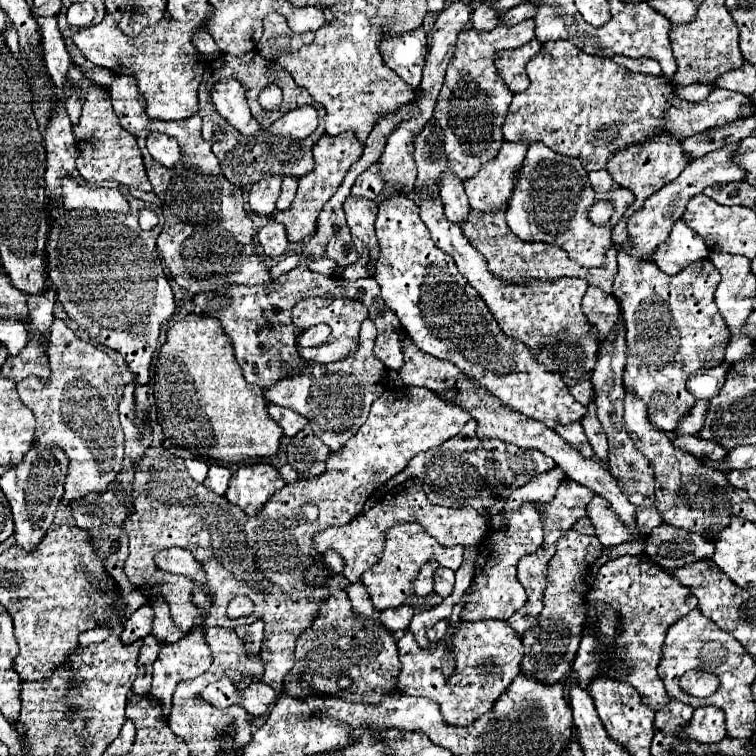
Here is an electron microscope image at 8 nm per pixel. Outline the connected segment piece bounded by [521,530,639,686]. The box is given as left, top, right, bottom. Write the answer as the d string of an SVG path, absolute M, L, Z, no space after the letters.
M567 530L559 538L557 552L549 562L547 590L543 596L545 608L539 614L539 620L535 620L535 624L531 624L531 628L523 634L523 646L525 646L525 654L521 660L523 674L535 678L545 686L559 684L567 678L583 636L585 614L583 614L581 602L595 580L595 572L607 560L619 558L625 554L639 554L639 542L627 542L615 548L603 548L595 536L583 536L575 530Z

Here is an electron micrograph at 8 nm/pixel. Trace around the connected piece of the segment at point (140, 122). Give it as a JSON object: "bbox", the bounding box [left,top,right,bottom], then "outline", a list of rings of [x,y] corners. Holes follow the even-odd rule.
{"bbox":[109,76,271,294],"outline":[[[117,76],[117,80],[109,86],[109,94],[121,126],[137,136],[149,182],[153,192],[161,198],[161,214],[165,222],[157,236],[157,248],[175,284],[191,294],[199,294],[219,292],[225,284],[269,282],[271,272],[265,258],[257,254],[257,246],[253,242],[255,228],[245,212],[243,192],[221,174],[219,160],[211,152],[211,142],[201,138],[201,116],[195,114],[177,122],[157,122],[147,118],[143,96],[139,96],[135,78],[131,76]],[[153,130],[165,132],[179,142],[183,152],[183,164],[179,164],[179,168],[163,168],[149,156],[145,138]]]}

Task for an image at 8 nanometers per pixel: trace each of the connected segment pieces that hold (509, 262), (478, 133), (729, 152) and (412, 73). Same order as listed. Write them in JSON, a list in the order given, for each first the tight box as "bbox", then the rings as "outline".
[{"bbox":[461,212,621,294],"outline":[[[473,212],[467,220],[467,224],[461,224],[463,234],[471,242],[473,248],[483,254],[493,276],[499,276],[503,280],[509,280],[511,284],[526,283],[538,280],[541,282],[551,282],[563,276],[577,276],[581,280],[587,280],[593,286],[599,286],[603,292],[611,294],[611,284],[617,272],[617,250],[621,246],[613,246],[611,252],[607,252],[607,264],[601,268],[583,268],[575,260],[569,258],[569,254],[555,244],[545,244],[545,242],[523,242],[519,240],[505,222],[505,214],[499,212],[499,216],[483,216],[483,212]]]},{"bbox":[413,20,535,192],"outline":[[[523,20],[515,26],[505,26],[499,24],[489,32],[483,30],[463,30],[457,38],[457,50],[455,56],[451,58],[451,64],[447,68],[445,74],[445,82],[435,106],[433,116],[425,122],[423,130],[417,134],[415,142],[413,142],[413,160],[417,164],[417,182],[415,182],[415,190],[417,192],[425,192],[425,188],[439,184],[443,174],[453,174],[459,180],[471,180],[483,164],[487,164],[489,160],[493,160],[503,144],[503,134],[501,134],[501,126],[505,122],[505,112],[511,104],[511,96],[513,92],[505,86],[503,78],[499,76],[499,70],[495,68],[495,54],[501,50],[509,50],[509,48],[519,48],[523,44],[527,44],[529,40],[535,38],[535,20]]]},{"bbox":[627,142,747,258],"outline":[[[739,142],[727,144],[727,146],[723,146],[723,148],[715,150],[715,152],[709,152],[707,156],[701,156],[701,158],[693,160],[681,172],[681,176],[667,182],[659,192],[649,196],[645,200],[645,206],[629,218],[627,226],[629,226],[629,236],[633,240],[633,250],[629,250],[629,254],[633,254],[635,258],[643,258],[647,252],[653,252],[663,240],[667,240],[667,236],[673,230],[675,222],[681,220],[681,216],[683,216],[683,212],[687,208],[687,202],[695,194],[701,194],[707,186],[745,180],[747,172],[737,164],[737,156],[739,156]]]},{"bbox":[381,30,427,88],"outline":[[[423,30],[395,36],[381,44],[383,62],[395,70],[409,86],[417,88],[427,56],[427,38]]]}]

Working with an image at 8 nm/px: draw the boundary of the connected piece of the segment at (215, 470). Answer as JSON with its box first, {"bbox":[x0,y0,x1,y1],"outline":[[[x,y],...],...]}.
{"bbox":[203,464,231,496],"outline":[[[213,464],[213,466],[209,468],[209,474],[207,474],[207,478],[205,478],[203,484],[205,484],[209,490],[217,492],[219,496],[225,496],[229,478],[231,478],[231,472],[229,472],[225,466],[217,466],[217,464]]]}

